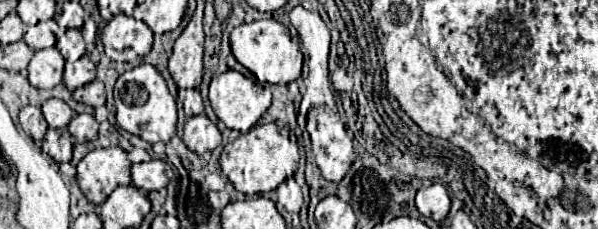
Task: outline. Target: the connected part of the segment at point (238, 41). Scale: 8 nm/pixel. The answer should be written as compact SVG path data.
M260 19L252 23L242 23L230 33L232 53L238 63L242 63L248 71L252 71L260 83L290 83L300 77L303 67L303 55L300 45L292 41L290 31L274 21L274 19Z

